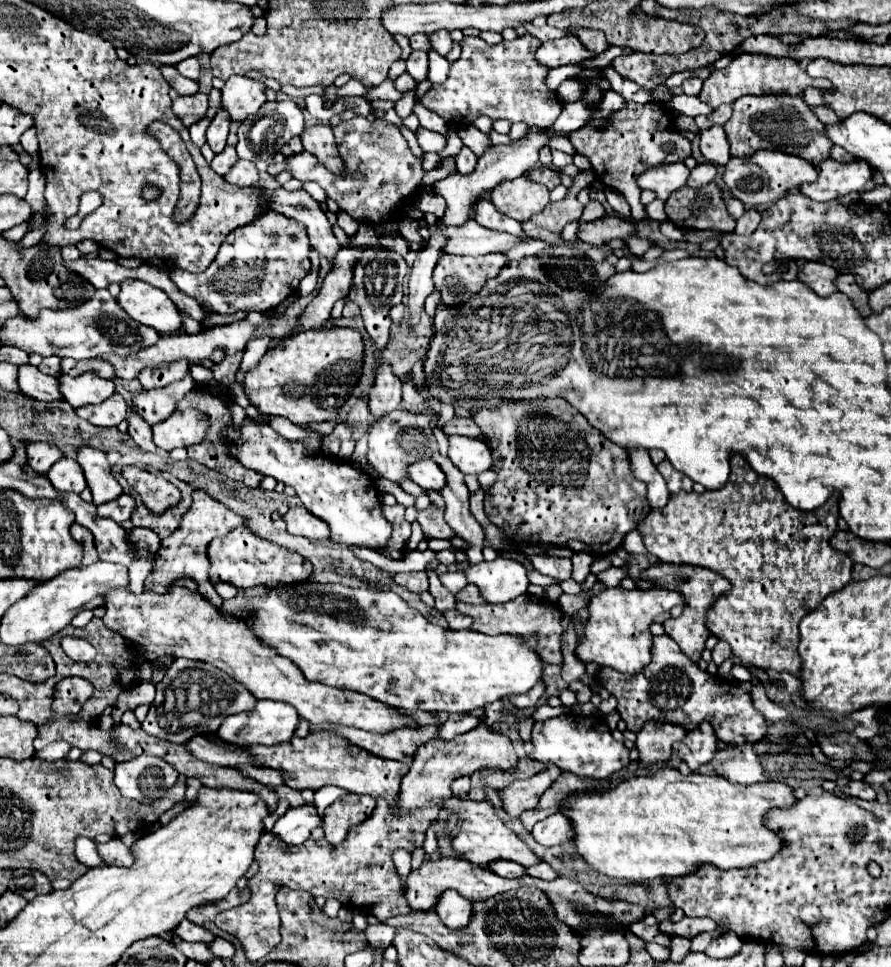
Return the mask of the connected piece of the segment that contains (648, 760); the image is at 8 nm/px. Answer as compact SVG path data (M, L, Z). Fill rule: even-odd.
M646 721L642 731L638 731L636 747L640 753L640 767L656 767L670 759L674 753L674 743L680 743L686 729L672 723Z

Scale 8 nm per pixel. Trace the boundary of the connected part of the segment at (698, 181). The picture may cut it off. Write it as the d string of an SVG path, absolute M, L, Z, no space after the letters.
M700 163L700 165L696 165L696 167L690 171L690 177L688 177L686 185L690 185L690 187L702 187L702 185L714 181L716 173L718 173L718 171L716 171L714 165L710 165L710 163Z

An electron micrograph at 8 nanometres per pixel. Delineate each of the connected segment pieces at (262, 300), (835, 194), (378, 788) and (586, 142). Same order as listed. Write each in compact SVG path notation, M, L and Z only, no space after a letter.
M268 211L248 225L234 229L222 243L216 261L204 273L174 269L170 277L182 293L196 297L216 313L232 313L232 305L236 311L266 311L298 293L300 279L304 279L312 267L308 255L310 241L306 227L298 225L298 221L290 221L290 217Z
M826 159L820 161L816 169L818 181L798 187L798 191L812 201L838 199L840 195L848 195L862 189L872 179L872 169L870 165L866 165L866 161L840 163L834 159Z
M310 733L308 737L292 737L290 741L282 745L262 747L254 745L254 749L242 749L248 751L254 757L256 767L270 767L282 771L284 783L294 789L320 789L326 785L336 785L346 789L348 793L358 795L370 795L374 799L382 797L388 801L394 815L398 813L398 793L400 793L400 781L406 775L406 765L400 761L382 761L380 757L370 757L366 749L358 749L356 745L350 745L346 737L334 737L334 733Z
M628 103L626 109L612 113L608 119L590 121L586 127L570 133L568 137L576 151L590 159L596 179L624 195L632 209L632 219L636 223L648 221L646 207L640 203L640 189L636 185L636 177L648 167L684 161L692 153L690 141L676 131L674 117L668 117L668 111L662 111L662 105L658 103Z

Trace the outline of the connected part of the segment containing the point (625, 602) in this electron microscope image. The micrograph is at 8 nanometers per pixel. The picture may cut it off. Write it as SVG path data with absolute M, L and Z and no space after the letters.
M606 587L588 601L588 619L584 627L582 643L576 649L576 655L584 663L598 663L614 667L620 673L636 675L650 663L650 647L652 633L650 623L660 613L670 613L674 605L682 603L682 595L676 591L666 591L658 587L650 589L632 589L626 591L622 587Z

